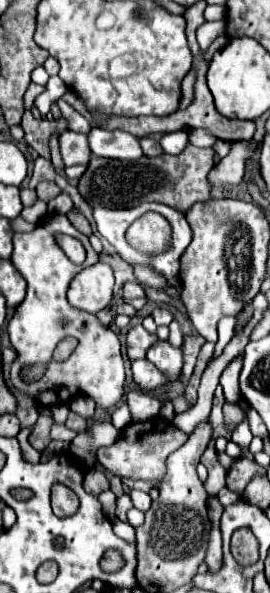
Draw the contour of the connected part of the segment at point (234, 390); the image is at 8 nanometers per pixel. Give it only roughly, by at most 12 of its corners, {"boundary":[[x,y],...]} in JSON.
{"boundary":[[241,357],[235,358],[221,374],[225,402],[237,403]]}

